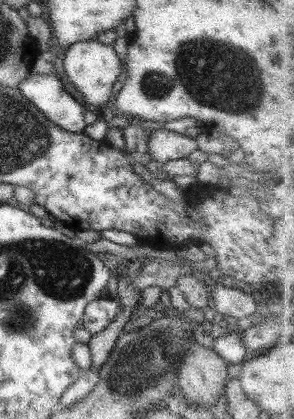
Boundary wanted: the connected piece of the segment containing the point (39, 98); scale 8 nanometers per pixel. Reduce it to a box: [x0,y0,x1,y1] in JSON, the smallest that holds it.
[16,73,83,133]

